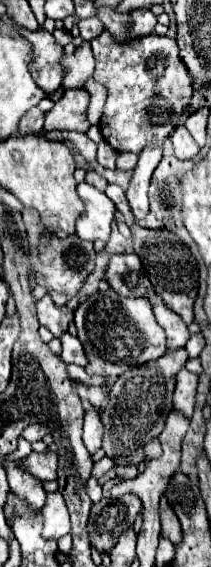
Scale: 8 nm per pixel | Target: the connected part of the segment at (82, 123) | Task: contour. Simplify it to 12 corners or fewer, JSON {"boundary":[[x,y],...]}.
{"boundary":[[66,90],[46,114],[44,130],[88,132],[90,94]]}

